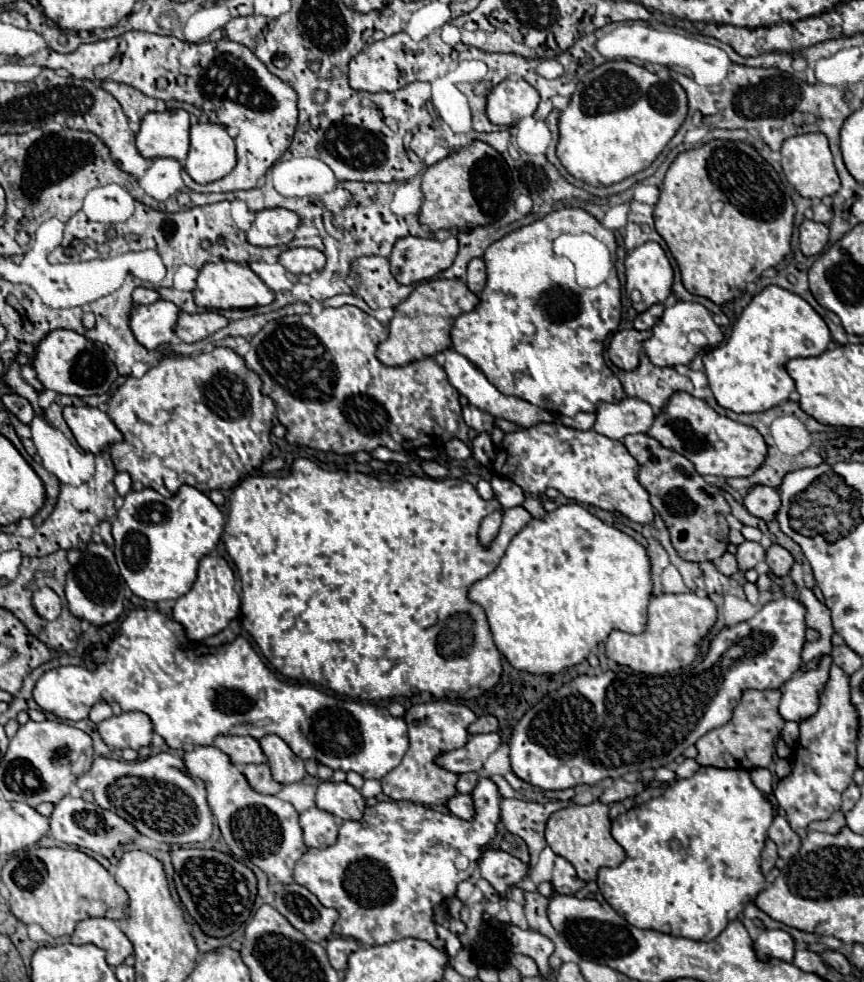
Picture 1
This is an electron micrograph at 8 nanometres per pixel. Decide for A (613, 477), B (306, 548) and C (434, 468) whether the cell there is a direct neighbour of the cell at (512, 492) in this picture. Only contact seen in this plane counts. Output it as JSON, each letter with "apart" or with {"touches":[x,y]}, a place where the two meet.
{"A":{"touches":[512,482]},"B":{"touches":[505,507]},"C":"apart"}

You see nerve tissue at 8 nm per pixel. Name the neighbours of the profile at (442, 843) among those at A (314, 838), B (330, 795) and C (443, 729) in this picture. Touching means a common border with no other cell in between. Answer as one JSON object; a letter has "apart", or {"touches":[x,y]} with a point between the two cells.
{"A":{"touches":[331,844]},"B":{"touches":[355,819]},"C":{"touches":[415,802]}}

